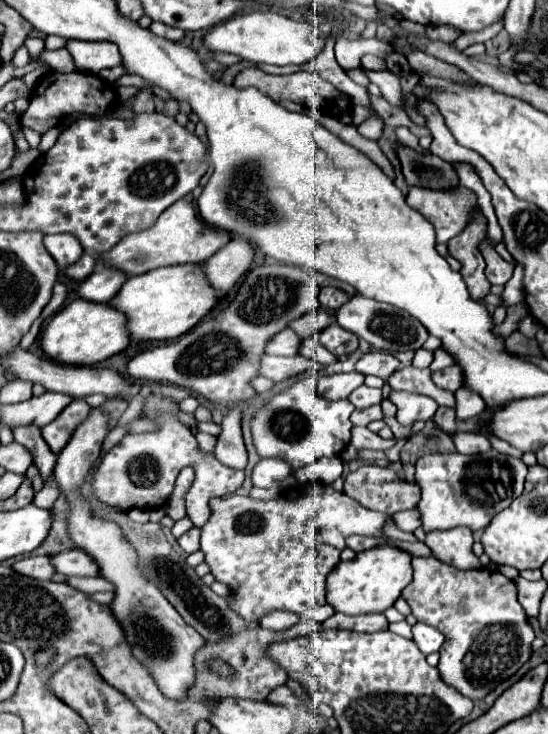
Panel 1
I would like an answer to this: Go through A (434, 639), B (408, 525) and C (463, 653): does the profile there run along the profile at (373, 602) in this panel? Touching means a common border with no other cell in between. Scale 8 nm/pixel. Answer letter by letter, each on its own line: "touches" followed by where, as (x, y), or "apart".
A: apart
B: apart
C: touches (412, 576)

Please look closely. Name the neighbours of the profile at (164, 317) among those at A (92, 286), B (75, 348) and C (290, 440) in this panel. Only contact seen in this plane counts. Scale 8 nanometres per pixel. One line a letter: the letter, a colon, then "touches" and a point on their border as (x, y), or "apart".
A: touches (118, 289)
B: touches (125, 320)
C: apart

